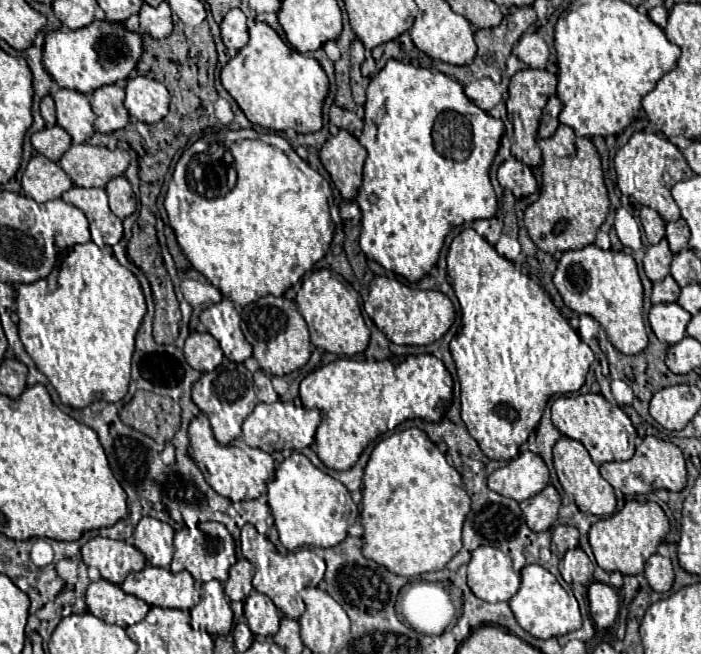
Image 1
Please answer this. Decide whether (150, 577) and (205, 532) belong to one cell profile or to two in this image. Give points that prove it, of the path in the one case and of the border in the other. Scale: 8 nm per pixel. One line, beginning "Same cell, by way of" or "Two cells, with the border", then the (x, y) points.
Two cells, with the border (171, 568), (174, 573), (182, 571), (190, 572), (191, 576), (193, 576), (198, 585)

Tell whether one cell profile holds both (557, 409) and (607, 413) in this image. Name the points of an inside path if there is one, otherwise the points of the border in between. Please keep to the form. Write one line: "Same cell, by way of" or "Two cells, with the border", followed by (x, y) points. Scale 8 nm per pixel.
Same cell, by way of (581, 426)

